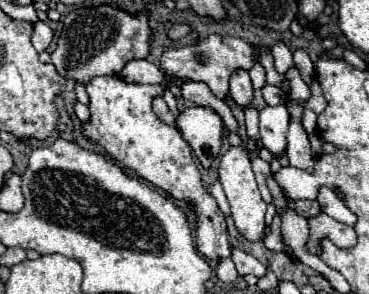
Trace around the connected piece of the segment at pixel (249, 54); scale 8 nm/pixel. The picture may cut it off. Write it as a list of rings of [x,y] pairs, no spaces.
[[[209,35],[203,41],[197,41],[187,47],[179,49],[169,49],[161,57],[161,69],[165,75],[171,77],[181,77],[181,79],[191,79],[191,81],[203,81],[209,85],[209,89],[219,97],[225,99],[229,91],[229,77],[237,69],[249,71],[255,65],[255,47],[243,39],[235,37],[219,37],[219,35]]]

